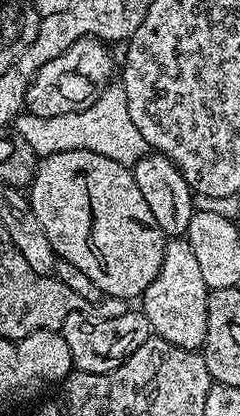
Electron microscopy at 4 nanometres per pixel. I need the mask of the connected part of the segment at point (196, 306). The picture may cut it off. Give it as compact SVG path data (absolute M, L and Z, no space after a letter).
M184 237L174 238L166 241L159 276L151 280L151 284L141 295L139 309L147 316L150 331L156 337L167 340L167 344L175 344L179 348L200 351L207 340L207 308L210 293L209 286L203 284L203 275L195 261L195 252L191 252L191 244Z

